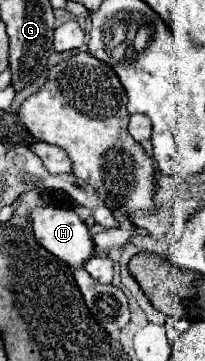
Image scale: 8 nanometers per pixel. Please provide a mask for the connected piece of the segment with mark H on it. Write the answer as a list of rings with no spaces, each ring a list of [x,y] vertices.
[[[44,206],[36,208],[32,212],[32,230],[40,246],[44,246],[48,252],[56,254],[56,258],[64,260],[70,266],[84,266],[92,256],[94,256],[94,240],[92,234],[88,232],[86,224],[70,210],[54,208],[54,206]]]

